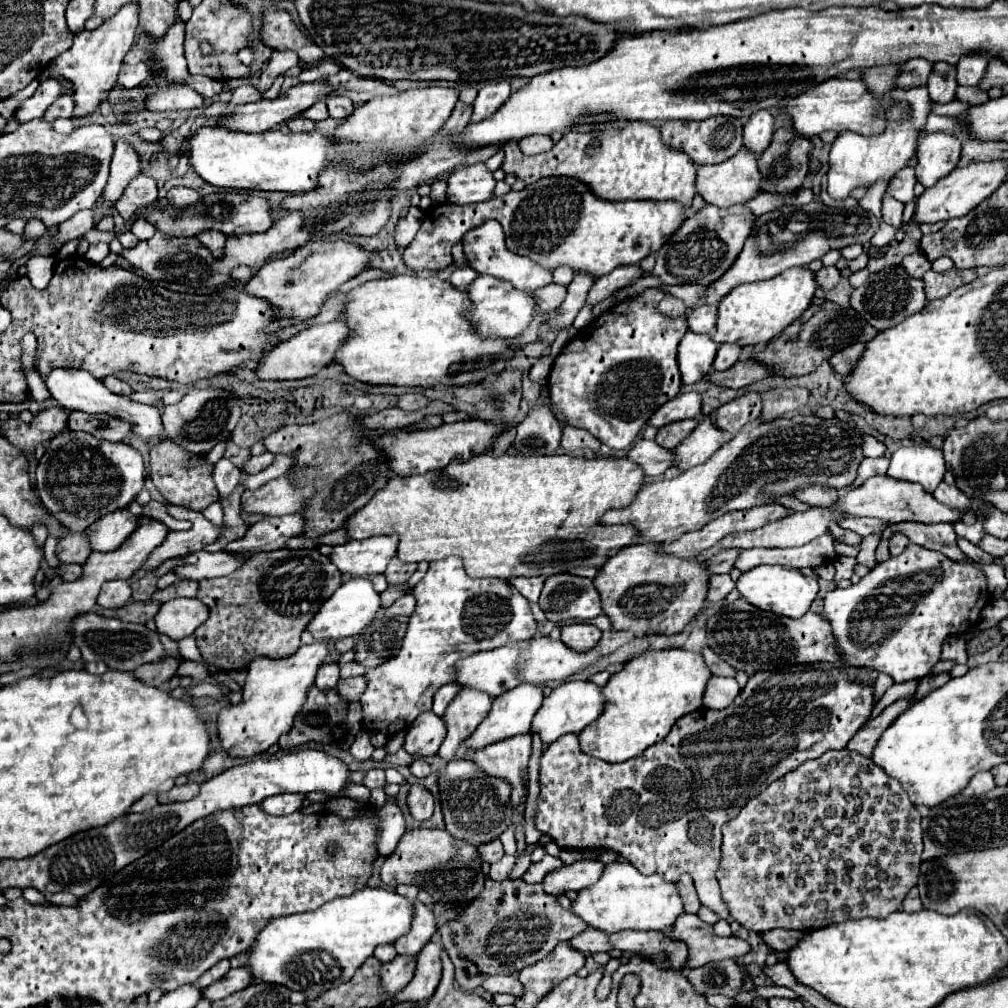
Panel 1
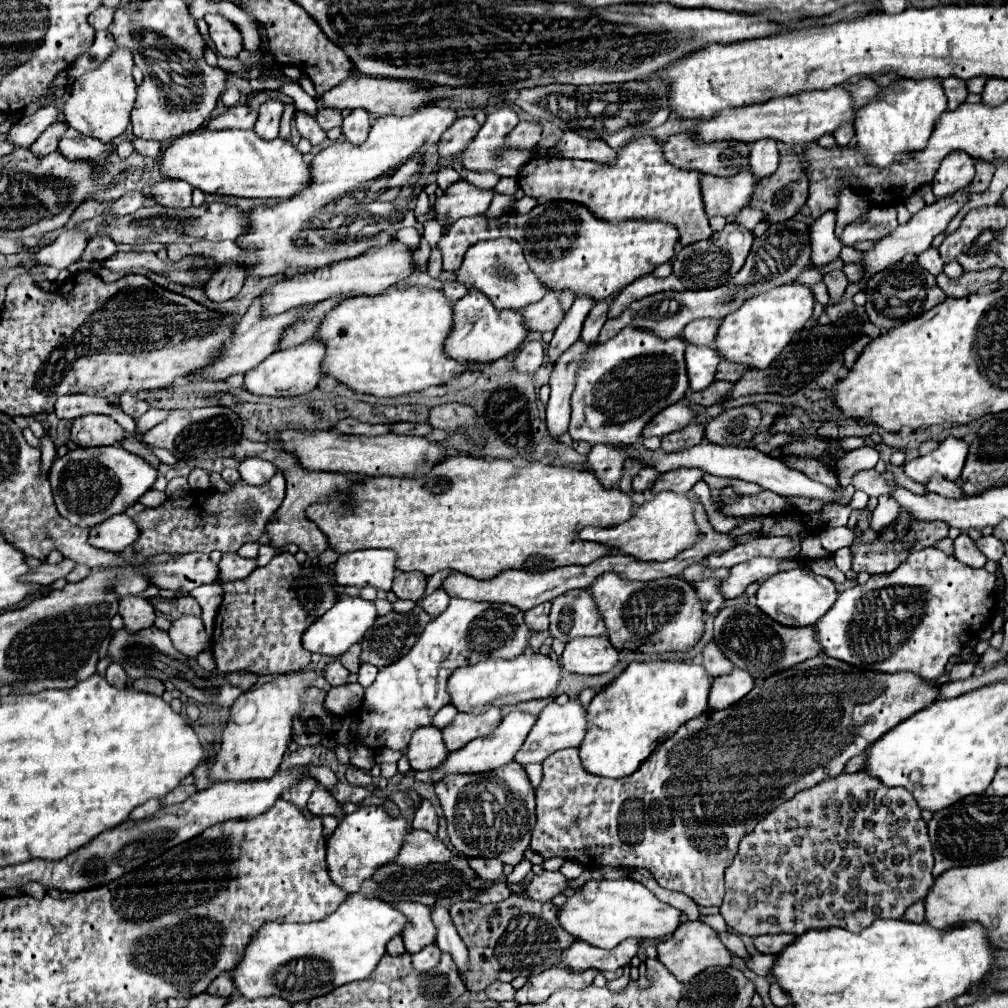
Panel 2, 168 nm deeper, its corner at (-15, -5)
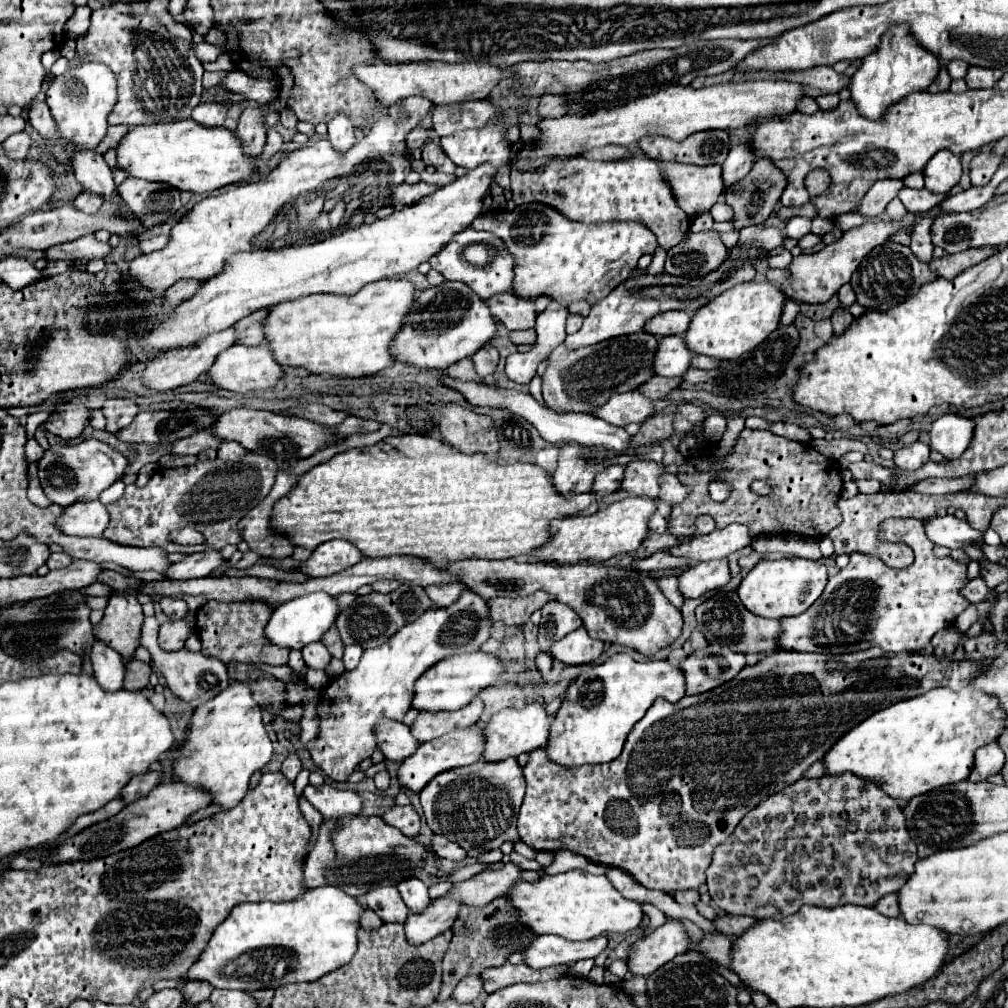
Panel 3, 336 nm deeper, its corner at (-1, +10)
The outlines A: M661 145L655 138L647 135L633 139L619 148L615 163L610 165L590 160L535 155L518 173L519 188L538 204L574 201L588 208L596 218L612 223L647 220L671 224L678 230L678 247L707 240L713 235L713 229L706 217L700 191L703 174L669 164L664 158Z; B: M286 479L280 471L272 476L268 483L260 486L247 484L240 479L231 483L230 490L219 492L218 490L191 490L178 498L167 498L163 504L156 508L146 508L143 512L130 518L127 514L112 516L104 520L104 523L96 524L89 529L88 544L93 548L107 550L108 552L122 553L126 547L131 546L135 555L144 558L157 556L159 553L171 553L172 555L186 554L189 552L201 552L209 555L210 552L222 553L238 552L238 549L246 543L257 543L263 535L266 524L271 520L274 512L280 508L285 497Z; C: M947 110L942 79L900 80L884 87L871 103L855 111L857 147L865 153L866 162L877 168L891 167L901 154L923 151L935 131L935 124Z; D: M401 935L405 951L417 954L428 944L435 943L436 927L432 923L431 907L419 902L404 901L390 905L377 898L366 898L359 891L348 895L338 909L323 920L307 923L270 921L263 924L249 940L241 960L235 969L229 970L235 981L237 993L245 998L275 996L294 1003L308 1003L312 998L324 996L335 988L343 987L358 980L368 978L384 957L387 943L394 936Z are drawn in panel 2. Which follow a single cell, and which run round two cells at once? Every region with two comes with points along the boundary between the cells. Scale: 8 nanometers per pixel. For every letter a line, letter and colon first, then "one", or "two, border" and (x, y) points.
A: one
B: two, border (132, 518), (131, 520), (138, 529), (138, 535), (129, 545)
C: one
D: two, border (392, 906), (397, 908), (406, 917), (406, 922), (400, 932), (401, 934)

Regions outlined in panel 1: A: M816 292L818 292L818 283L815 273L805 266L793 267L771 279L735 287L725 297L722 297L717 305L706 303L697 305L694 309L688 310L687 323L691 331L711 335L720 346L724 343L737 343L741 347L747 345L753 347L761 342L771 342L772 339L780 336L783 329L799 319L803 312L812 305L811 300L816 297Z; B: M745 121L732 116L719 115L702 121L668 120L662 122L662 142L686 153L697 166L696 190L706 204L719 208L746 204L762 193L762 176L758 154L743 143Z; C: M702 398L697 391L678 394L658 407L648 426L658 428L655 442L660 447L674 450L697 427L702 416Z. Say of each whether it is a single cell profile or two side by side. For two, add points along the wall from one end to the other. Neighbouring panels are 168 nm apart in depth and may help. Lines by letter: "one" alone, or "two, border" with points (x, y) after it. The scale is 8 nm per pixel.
A: two, border (717, 305), (716, 325), (711, 335)
B: two, border (743, 145), (724, 161), (700, 164), (697, 167)
C: two, border (698, 419), (696, 417), (675, 420), (658, 428)

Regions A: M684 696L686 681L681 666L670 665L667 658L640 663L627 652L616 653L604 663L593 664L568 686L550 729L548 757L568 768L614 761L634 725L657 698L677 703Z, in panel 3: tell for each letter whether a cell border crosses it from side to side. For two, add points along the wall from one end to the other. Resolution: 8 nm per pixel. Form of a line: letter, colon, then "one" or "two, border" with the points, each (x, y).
A: one

